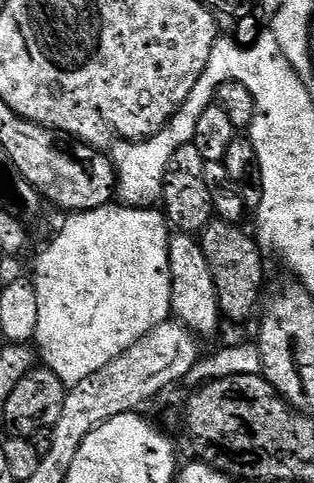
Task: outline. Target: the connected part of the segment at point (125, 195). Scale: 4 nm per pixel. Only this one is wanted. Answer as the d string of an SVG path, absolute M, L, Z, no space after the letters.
M214 45L209 54L208 64L205 65L204 72L201 73L199 80L193 86L187 104L170 117L160 132L138 142L115 139L111 143L108 152L118 178L115 197L121 205L149 209L161 201L163 179L172 156L181 147L193 143L200 116L210 105L213 105L220 84L224 83L223 80L218 80L218 47Z

